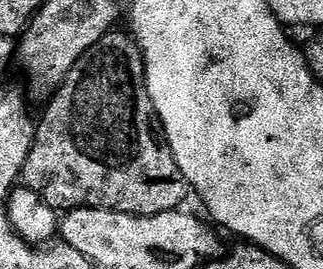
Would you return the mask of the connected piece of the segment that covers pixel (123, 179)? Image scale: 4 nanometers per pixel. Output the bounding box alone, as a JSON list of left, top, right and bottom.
[20,29,188,215]

